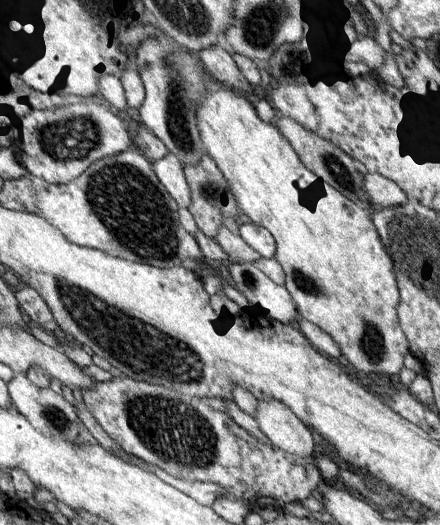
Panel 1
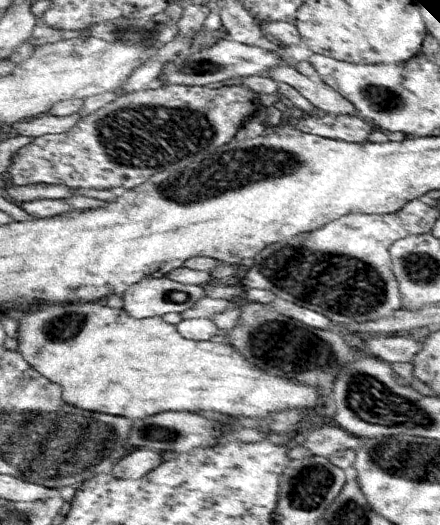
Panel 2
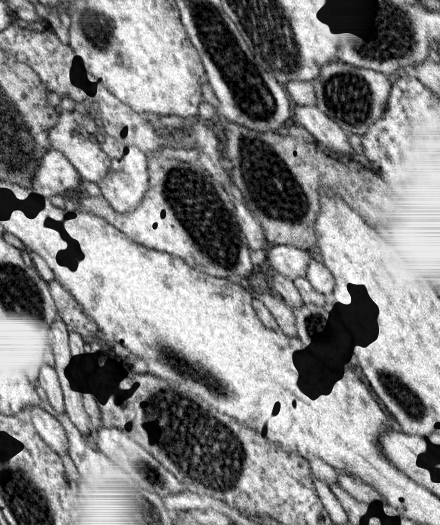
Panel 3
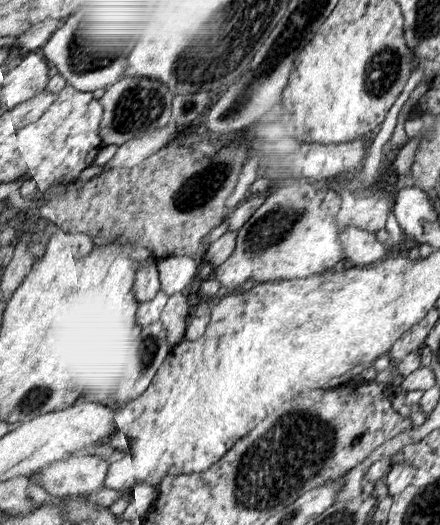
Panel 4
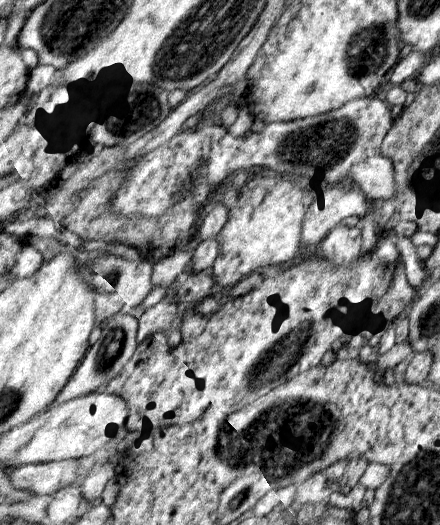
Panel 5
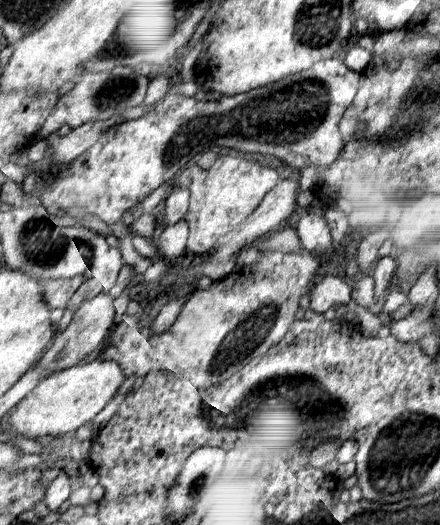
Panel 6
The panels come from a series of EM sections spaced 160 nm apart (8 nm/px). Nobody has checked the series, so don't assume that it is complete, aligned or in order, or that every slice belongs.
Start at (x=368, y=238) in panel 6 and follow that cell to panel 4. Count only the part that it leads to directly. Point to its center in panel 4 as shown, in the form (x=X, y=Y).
(x=412, y=340)

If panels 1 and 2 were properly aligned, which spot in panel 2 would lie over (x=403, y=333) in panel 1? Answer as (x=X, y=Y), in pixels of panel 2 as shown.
(x=52, y=373)

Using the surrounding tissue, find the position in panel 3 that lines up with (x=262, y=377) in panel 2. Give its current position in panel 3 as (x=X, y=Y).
(x=304, y=191)

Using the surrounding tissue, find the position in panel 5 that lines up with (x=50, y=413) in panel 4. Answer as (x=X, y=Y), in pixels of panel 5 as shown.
(x=41, y=404)

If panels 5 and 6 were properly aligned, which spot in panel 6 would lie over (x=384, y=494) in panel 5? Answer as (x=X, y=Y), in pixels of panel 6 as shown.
(x=374, y=455)

